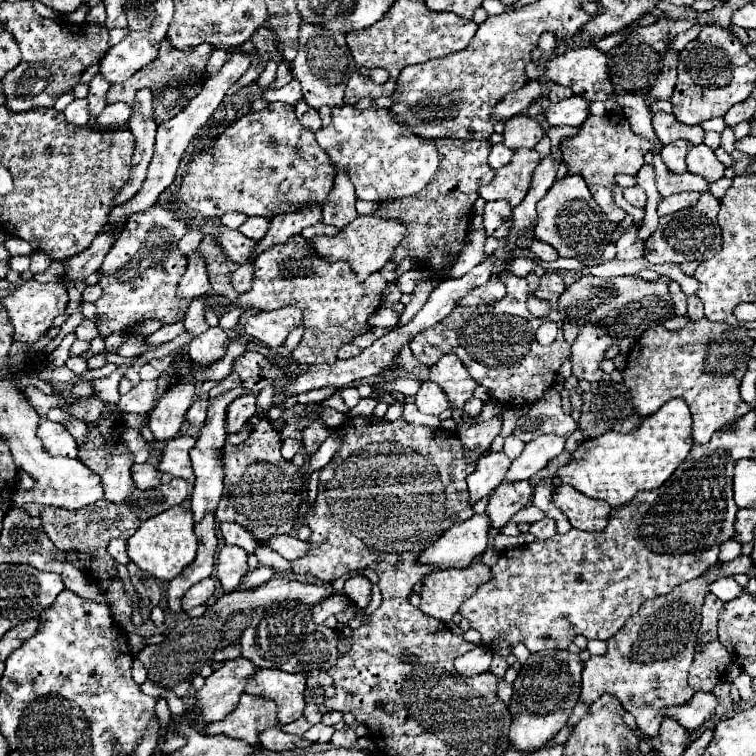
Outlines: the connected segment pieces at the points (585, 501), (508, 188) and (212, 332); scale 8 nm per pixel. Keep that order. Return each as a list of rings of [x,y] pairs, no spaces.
[[[560,485],[552,495],[552,503],[568,517],[570,525],[580,531],[598,531],[604,529],[610,505],[578,493],[568,485]]]
[[[536,149],[514,151],[512,161],[502,169],[498,169],[494,179],[480,189],[480,197],[484,201],[504,199],[512,207],[516,207],[526,197],[526,189],[530,187],[530,173],[534,173],[538,161],[540,155]]]
[[[210,327],[208,331],[196,335],[188,347],[188,355],[192,361],[198,361],[198,365],[208,365],[210,361],[218,361],[218,357],[224,357],[228,347],[228,337],[220,327]]]

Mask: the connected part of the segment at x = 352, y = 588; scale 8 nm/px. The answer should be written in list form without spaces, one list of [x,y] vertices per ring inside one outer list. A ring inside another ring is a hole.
[[[352,577],[344,583],[342,589],[358,607],[368,607],[370,603],[370,581],[366,577]]]

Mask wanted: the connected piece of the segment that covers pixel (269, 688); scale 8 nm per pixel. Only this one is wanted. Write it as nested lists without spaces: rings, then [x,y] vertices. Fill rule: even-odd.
[[[258,669],[246,679],[246,693],[260,695],[276,701],[278,721],[292,723],[302,717],[304,711],[306,679],[294,673],[282,673],[280,669]]]

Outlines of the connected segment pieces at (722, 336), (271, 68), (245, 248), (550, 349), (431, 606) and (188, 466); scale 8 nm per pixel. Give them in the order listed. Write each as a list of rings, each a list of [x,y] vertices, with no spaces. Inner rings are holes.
[[[702,319],[696,323],[690,321],[680,331],[668,331],[664,325],[658,325],[646,331],[638,341],[628,355],[628,365],[622,375],[640,417],[658,411],[666,399],[680,397],[692,411],[693,441],[706,443],[714,431],[730,429],[738,417],[750,411],[738,393],[754,345],[754,339],[748,337],[746,329]]]
[[[276,57],[274,61],[268,61],[268,65],[266,65],[266,69],[260,73],[260,77],[256,79],[256,85],[260,87],[260,89],[270,89],[274,83],[276,83],[276,67],[278,67],[278,63],[282,61],[282,57]]]
[[[216,225],[216,239],[222,245],[222,249],[226,251],[226,255],[234,263],[248,261],[246,253],[250,253],[250,249],[254,249],[254,241],[246,239],[242,233],[232,231],[232,229],[224,227],[224,225]]]
[[[504,271],[504,273],[498,275],[498,279],[506,285],[506,297],[504,297],[500,303],[496,303],[496,305],[478,305],[478,307],[460,307],[460,305],[458,305],[458,307],[450,313],[450,317],[446,317],[446,321],[440,321],[438,325],[434,325],[434,329],[426,329],[426,333],[420,333],[418,337],[414,337],[412,343],[410,343],[410,349],[412,349],[414,359],[420,361],[422,365],[426,365],[428,369],[430,369],[442,355],[454,353],[454,355],[466,365],[466,369],[470,371],[472,379],[478,381],[482,387],[488,389],[490,397],[492,397],[494,401],[508,403],[508,401],[516,399],[516,405],[530,405],[530,403],[534,403],[536,399],[544,397],[544,393],[554,385],[556,373],[558,373],[562,361],[564,361],[566,357],[570,357],[570,343],[566,343],[564,337],[562,337],[562,331],[558,331],[558,339],[556,339],[552,345],[542,347],[542,345],[536,341],[536,329],[544,323],[544,319],[532,317],[530,311],[526,309],[526,301],[528,301],[530,295],[538,297],[538,299],[548,299],[548,301],[552,303],[550,309],[554,309],[554,313],[552,313],[550,319],[556,321],[558,327],[562,329],[562,319],[560,319],[558,313],[556,313],[556,307],[558,307],[556,301],[558,301],[558,297],[564,293],[566,287],[564,287],[562,277],[560,277],[558,273],[544,273],[544,275],[540,277],[540,285],[538,285],[538,289],[536,289],[534,293],[530,291],[530,287],[528,287],[528,283],[526,283],[524,277],[516,277],[516,275],[508,273],[508,271]]]
[[[474,561],[466,569],[436,569],[422,581],[420,611],[450,623],[460,605],[488,579],[490,567],[482,561]]]
[[[188,435],[174,437],[174,441],[166,443],[158,469],[162,473],[170,473],[172,477],[182,477],[188,483],[194,483],[196,475],[194,475],[192,463],[190,463],[190,449],[194,445],[196,445],[194,437],[188,437]]]

